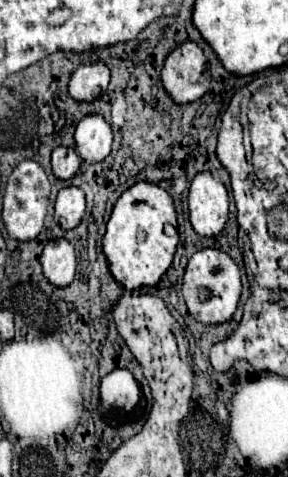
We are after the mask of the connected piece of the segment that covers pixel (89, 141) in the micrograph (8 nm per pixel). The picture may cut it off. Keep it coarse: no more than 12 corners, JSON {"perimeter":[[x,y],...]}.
{"perimeter":[[101,114],[85,116],[75,144],[85,162],[111,154],[113,130]]}

